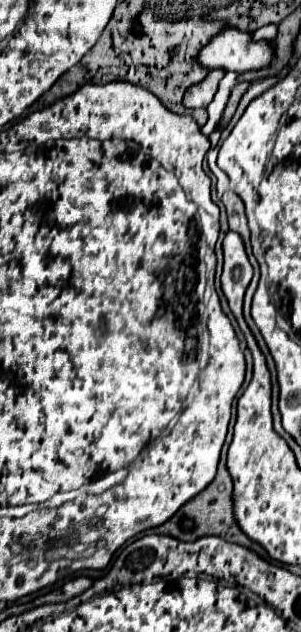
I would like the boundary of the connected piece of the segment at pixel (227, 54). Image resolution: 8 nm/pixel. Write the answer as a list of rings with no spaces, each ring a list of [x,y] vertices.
[[[225,28],[201,52],[199,64],[207,70],[223,68],[225,72],[243,74],[247,70],[267,68],[273,60],[273,46],[269,42],[251,42],[249,32]]]

